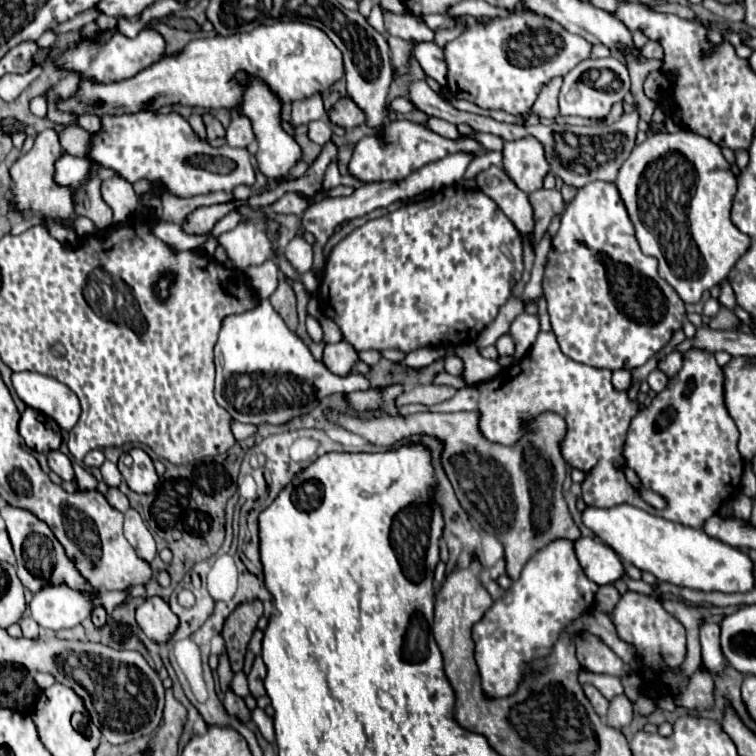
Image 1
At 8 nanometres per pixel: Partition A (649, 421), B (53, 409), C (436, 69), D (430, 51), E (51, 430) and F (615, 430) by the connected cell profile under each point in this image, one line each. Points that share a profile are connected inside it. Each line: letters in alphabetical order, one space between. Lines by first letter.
A
B
C D
E
F

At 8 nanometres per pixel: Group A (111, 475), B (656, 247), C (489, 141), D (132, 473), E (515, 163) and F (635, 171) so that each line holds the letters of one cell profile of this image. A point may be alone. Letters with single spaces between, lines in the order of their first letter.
A
B F
C
D
E

